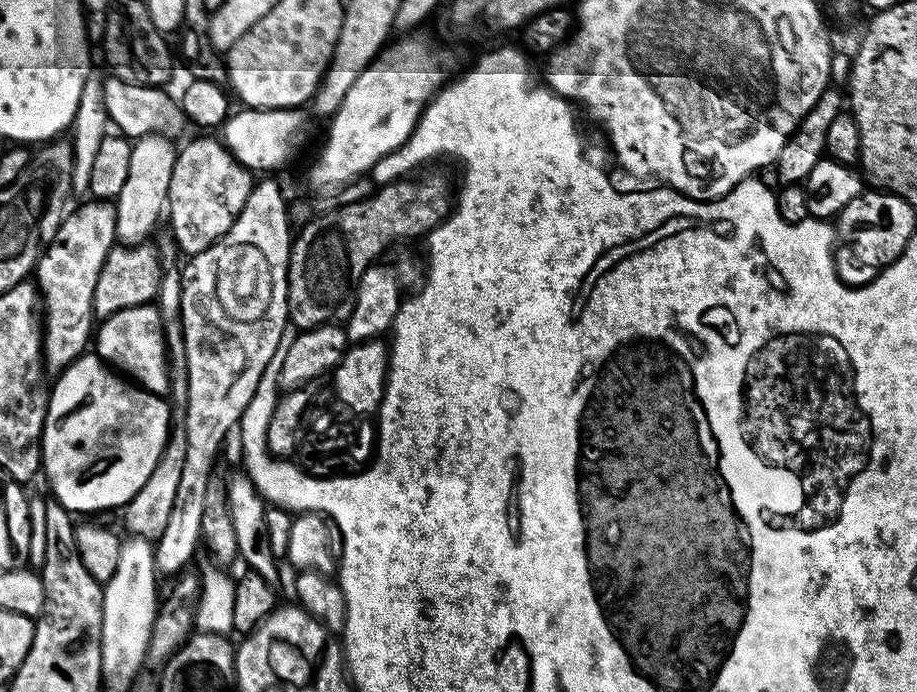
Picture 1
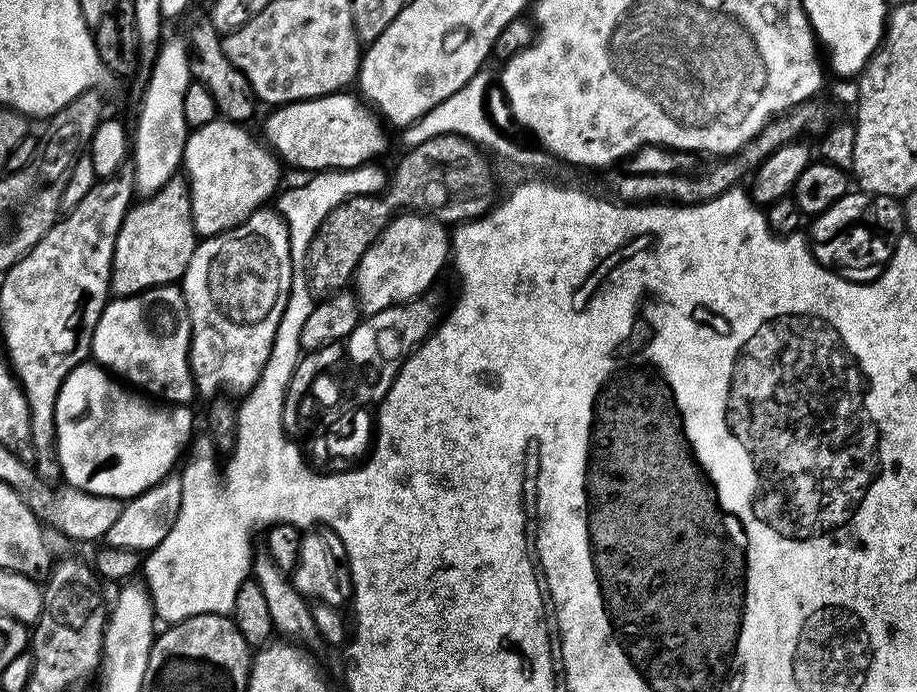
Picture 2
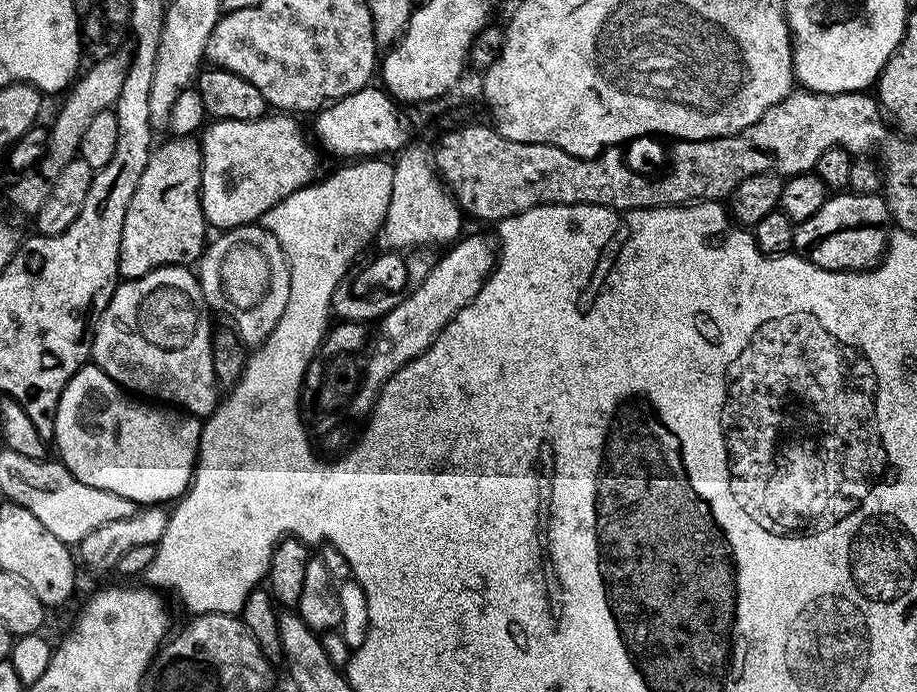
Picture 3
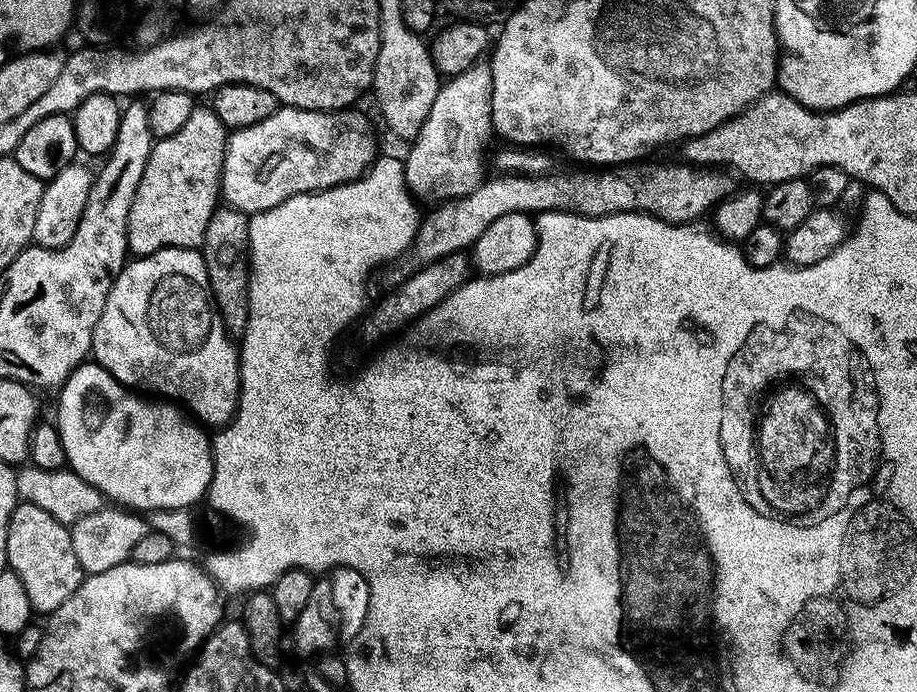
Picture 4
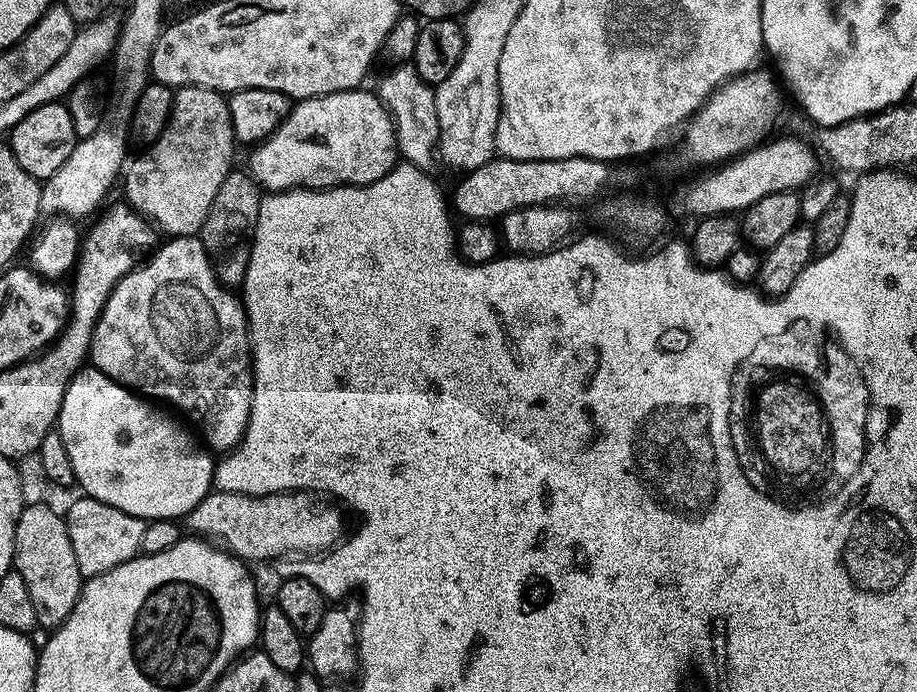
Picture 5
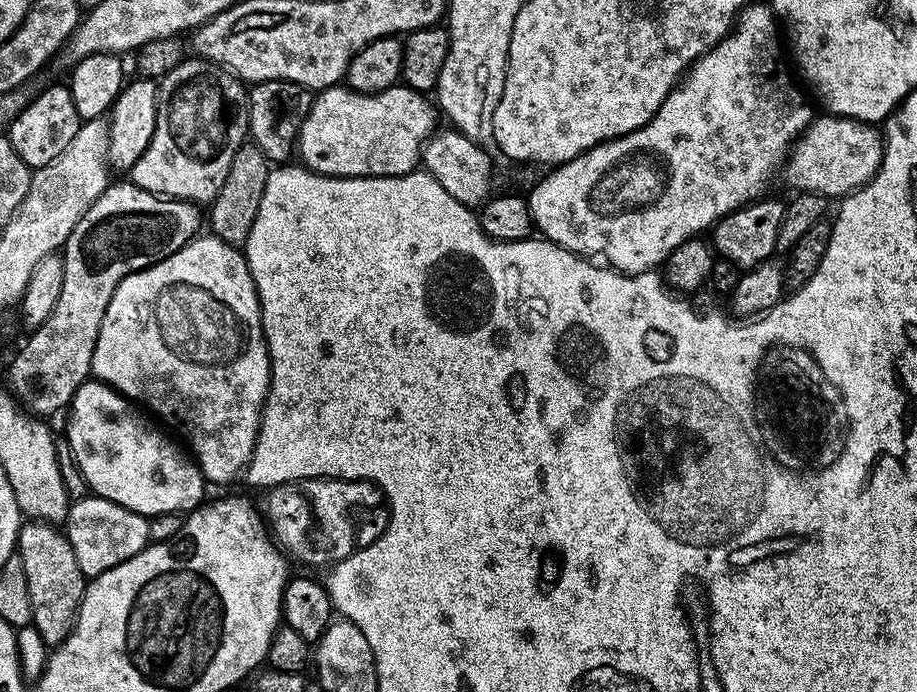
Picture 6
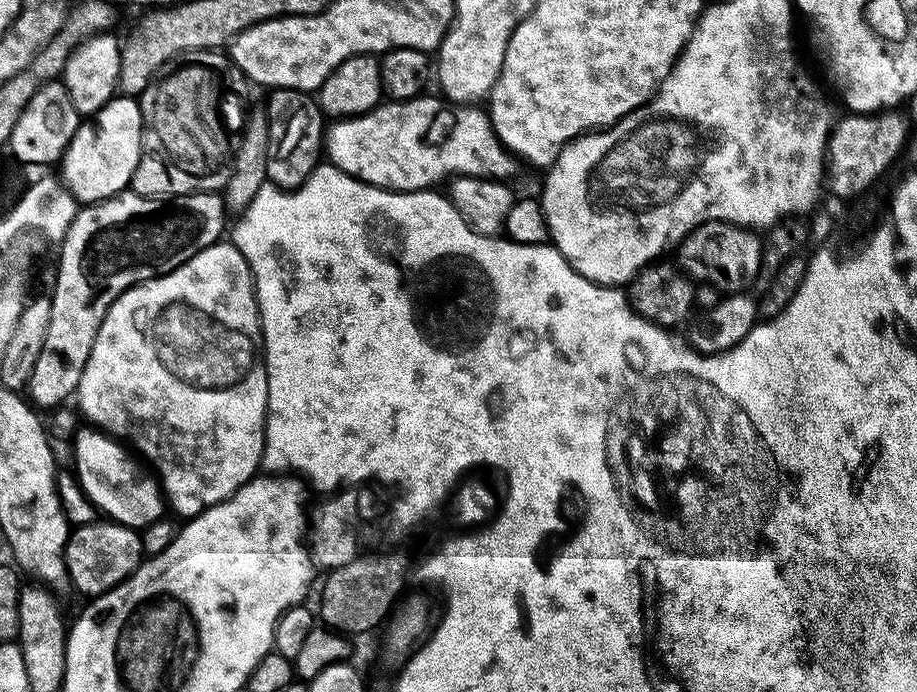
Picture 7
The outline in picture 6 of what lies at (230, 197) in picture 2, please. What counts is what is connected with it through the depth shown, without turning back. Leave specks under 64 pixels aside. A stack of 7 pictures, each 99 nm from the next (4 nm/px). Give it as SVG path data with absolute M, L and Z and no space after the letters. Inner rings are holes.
M337 86L335 88L323 89L317 96L320 97L313 102L312 109L309 107L305 111L304 119L300 121L300 131L294 141L295 151L297 153L300 151L299 163L307 168L308 171L317 172L320 176L405 176L408 172L417 171L418 165L422 160L424 142L437 127L437 109L434 107L433 101L425 93L417 92L407 86L395 86L384 89L381 92L355 92L351 87Z

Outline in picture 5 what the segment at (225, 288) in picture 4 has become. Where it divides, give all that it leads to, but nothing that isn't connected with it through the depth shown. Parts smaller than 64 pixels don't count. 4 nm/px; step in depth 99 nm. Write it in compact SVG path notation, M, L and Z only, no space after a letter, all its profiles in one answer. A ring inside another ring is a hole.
M233 170L228 173L228 177L222 182L218 194L214 197L214 202L210 202L208 211L204 213L198 238L204 243L204 249L212 261L212 268L216 271L216 277L228 290L239 289L246 278L261 199L262 189L247 171Z

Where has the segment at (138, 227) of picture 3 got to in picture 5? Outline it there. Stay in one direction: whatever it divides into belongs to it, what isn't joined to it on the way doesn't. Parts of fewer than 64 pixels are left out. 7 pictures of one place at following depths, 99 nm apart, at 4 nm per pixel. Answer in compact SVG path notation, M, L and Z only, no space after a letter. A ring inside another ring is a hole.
M190 86L189 88L175 89L172 97L172 113L168 119L168 125L164 128L164 132L157 138L155 144L149 149L149 156L140 155L133 163L132 161L125 167L122 184L124 180L124 196L128 207L133 208L136 212L143 214L161 233L165 232L165 237L175 238L178 236L196 236L200 231L202 222L204 221L204 213L208 211L210 202L214 202L214 197L218 194L218 189L222 186L222 182L228 177L228 173L233 171L232 151L238 148L236 132L232 129L232 119L230 118L230 110L228 109L227 99L221 93L210 90L209 88L199 88L198 86Z

